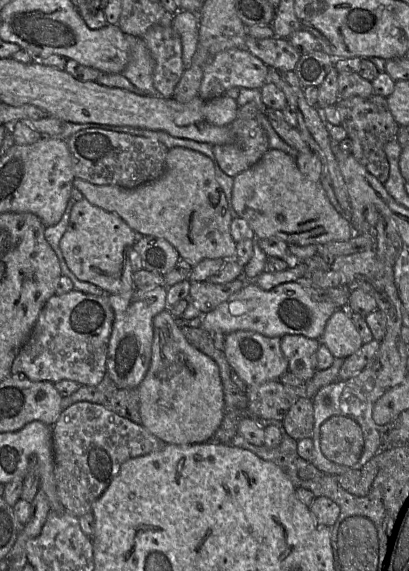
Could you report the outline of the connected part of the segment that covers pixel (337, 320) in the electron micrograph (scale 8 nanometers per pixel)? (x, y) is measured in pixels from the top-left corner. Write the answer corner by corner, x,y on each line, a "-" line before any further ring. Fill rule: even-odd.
337,309
327,321
320,343
325,344
335,358
347,358
363,344
347,309

